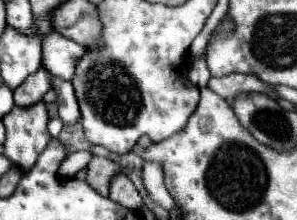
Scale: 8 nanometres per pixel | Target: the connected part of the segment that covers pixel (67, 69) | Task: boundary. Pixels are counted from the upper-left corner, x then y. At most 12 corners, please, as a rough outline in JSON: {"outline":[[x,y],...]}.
{"outline":[[52,30],[42,38],[40,64],[72,80],[84,52],[74,40]]}

